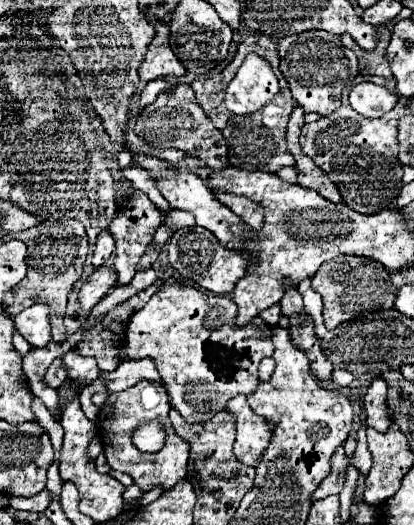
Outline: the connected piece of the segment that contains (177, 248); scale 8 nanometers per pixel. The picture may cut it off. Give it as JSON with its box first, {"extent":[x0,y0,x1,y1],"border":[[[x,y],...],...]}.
{"extent":[168,227,248,295],"border":[[[204,227],[178,229],[170,239],[168,259],[170,259],[172,269],[176,269],[184,281],[190,281],[190,283],[198,285],[200,289],[216,293],[216,295],[232,293],[234,285],[246,275],[246,269],[248,269],[248,255],[246,253],[228,251]]]}

